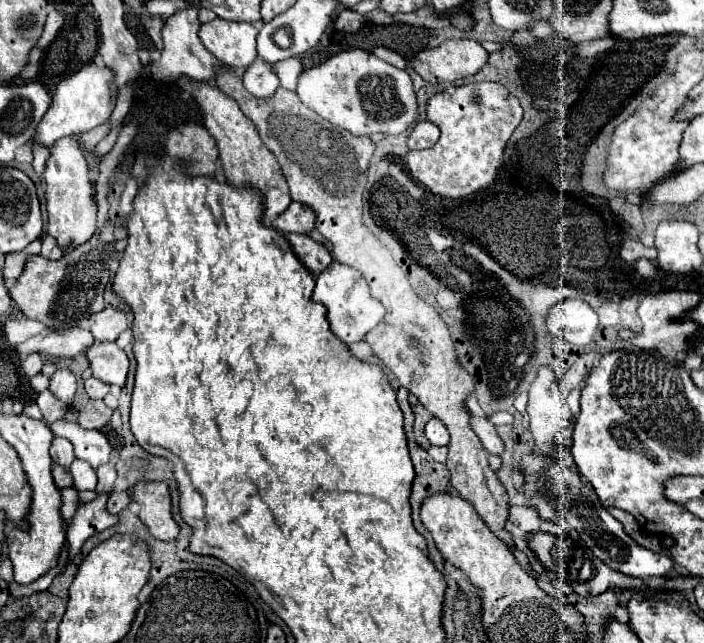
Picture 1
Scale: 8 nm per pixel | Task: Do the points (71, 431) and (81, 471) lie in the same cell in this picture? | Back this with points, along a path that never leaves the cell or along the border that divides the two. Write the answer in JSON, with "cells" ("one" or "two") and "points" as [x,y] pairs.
{"cells":"two","points":[[75,458],[81,459],[82,461],[86,461],[86,463],[89,463],[95,470],[97,470]]}

